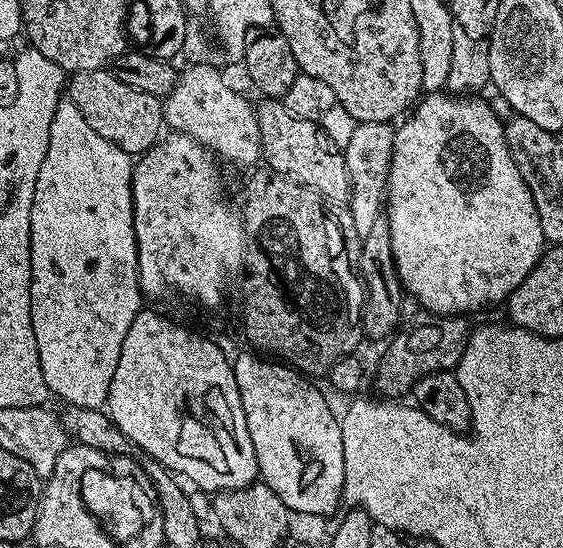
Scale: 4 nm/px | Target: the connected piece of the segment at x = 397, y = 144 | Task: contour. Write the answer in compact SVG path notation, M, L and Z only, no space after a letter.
M428 93L402 121L395 131L394 152L391 162L399 162L399 230L395 230L395 194L387 194L385 199L385 217L391 233L391 247L396 261L403 254L403 266L407 266L407 278L402 282L404 291L411 294L435 316L467 316L470 310L483 310L486 306L506 303L513 293L533 272L545 249L545 239L541 232L541 220L533 204L524 178L509 152L506 127L500 122L494 110L477 96L448 96L446 93Z

